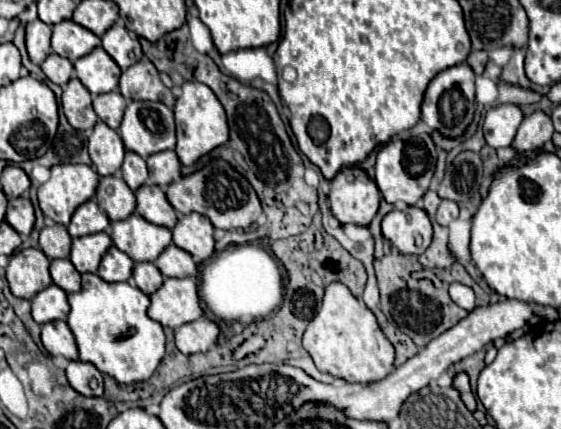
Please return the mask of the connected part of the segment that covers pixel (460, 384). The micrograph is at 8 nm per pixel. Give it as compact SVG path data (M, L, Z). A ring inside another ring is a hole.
M457 372L455 376L453 376L453 384L451 384L455 390L459 390L459 394L461 394L461 400L465 402L465 406L473 412L475 410L475 406L477 406L477 402L475 402L475 396L473 396L473 392L471 392L471 384L469 384L469 376L465 374L465 372Z

